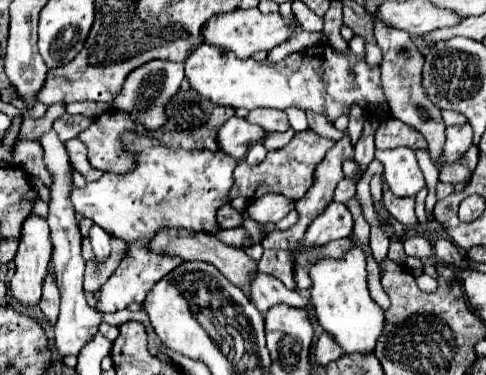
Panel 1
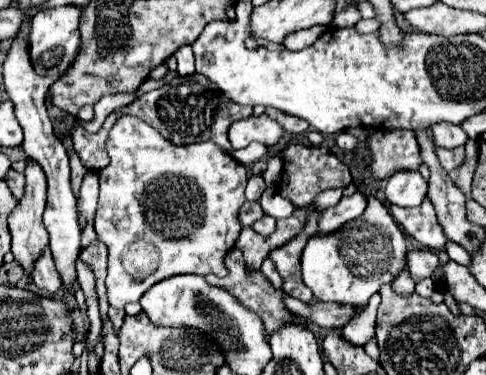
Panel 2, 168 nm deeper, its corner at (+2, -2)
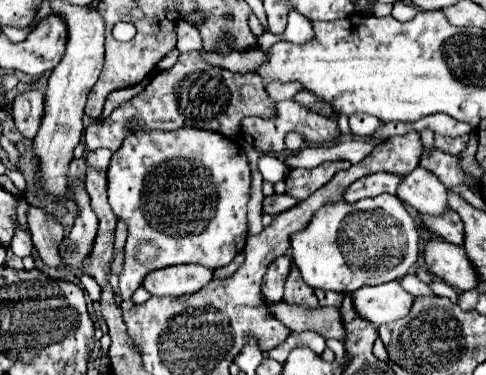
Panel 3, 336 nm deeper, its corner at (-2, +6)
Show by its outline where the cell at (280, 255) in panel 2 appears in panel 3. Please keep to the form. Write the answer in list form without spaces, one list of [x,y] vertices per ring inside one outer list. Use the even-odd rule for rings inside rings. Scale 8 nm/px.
[[[291,268],[291,274],[285,282],[285,298],[287,304],[297,304],[297,306],[305,306],[305,308],[317,308],[317,296],[313,294],[313,288],[309,288],[303,280],[301,280],[301,272],[297,272],[297,268]]]

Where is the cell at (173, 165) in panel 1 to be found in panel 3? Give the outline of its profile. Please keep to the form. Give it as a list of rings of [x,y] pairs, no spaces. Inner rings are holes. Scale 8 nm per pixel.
[[[179,128],[179,130],[171,130],[171,132],[161,132],[161,130],[153,130],[153,132],[129,132],[129,136],[125,138],[123,146],[113,154],[111,164],[109,164],[109,204],[113,208],[113,212],[117,214],[119,220],[123,220],[129,228],[129,236],[127,236],[127,244],[125,244],[125,268],[123,274],[119,276],[119,296],[123,300],[131,298],[133,292],[141,286],[143,278],[159,268],[165,266],[173,266],[173,264],[201,264],[205,268],[217,270],[221,266],[227,266],[239,250],[243,250],[245,240],[247,240],[247,202],[249,202],[249,192],[251,192],[251,170],[249,170],[249,162],[247,162],[247,154],[245,150],[231,138],[225,138],[217,132],[205,132],[203,128]]]

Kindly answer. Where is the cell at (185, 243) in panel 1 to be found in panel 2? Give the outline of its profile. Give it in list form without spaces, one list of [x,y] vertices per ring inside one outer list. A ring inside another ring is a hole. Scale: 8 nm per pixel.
[[[233,248],[233,250],[227,252],[227,256],[225,256],[225,268],[227,268],[227,272],[229,272],[225,278],[219,278],[219,276],[209,274],[209,276],[205,276],[205,280],[207,280],[209,284],[213,284],[213,286],[221,286],[221,288],[229,290],[235,298],[241,300],[241,304],[245,304],[249,310],[253,310],[255,314],[259,314],[259,316],[263,318],[263,324],[265,324],[265,330],[267,330],[267,332],[277,330],[283,322],[297,322],[297,318],[293,318],[293,316],[285,310],[285,306],[283,306],[283,300],[281,300],[281,294],[283,294],[283,292],[281,292],[281,290],[275,290],[275,288],[269,284],[269,280],[265,280],[265,276],[263,276],[261,270],[249,270],[249,268],[245,266],[245,260],[243,260],[243,256],[241,256],[241,252],[239,252],[237,248]]]

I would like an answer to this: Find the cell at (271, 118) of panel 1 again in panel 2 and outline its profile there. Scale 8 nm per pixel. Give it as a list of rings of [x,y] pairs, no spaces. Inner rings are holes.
[[[265,108],[265,114],[277,124],[281,124],[281,128],[289,134],[303,134],[309,130],[309,124],[305,120],[297,120],[295,116],[285,116],[285,112],[277,112],[275,108]]]

